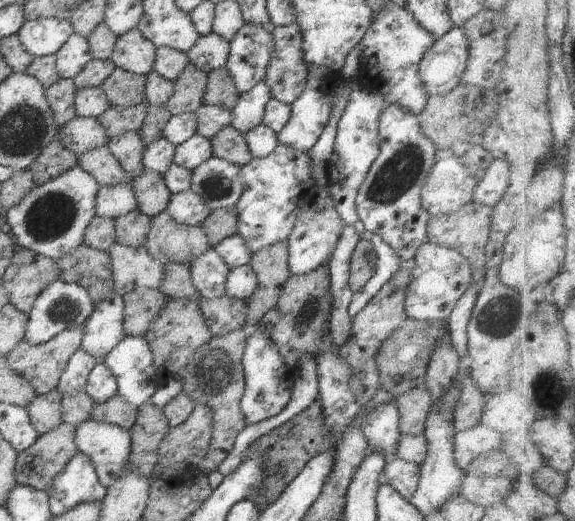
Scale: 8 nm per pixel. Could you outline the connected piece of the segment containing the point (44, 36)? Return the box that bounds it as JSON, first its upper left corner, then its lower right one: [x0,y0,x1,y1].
[16,17,73,57]

